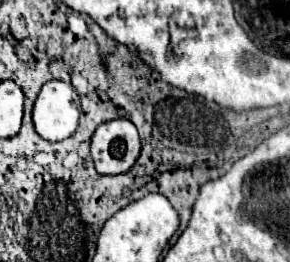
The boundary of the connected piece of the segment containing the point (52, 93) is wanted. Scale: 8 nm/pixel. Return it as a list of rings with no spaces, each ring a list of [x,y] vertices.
[[[50,80],[34,102],[36,132],[48,142],[70,138],[80,122],[80,98],[72,84]]]

